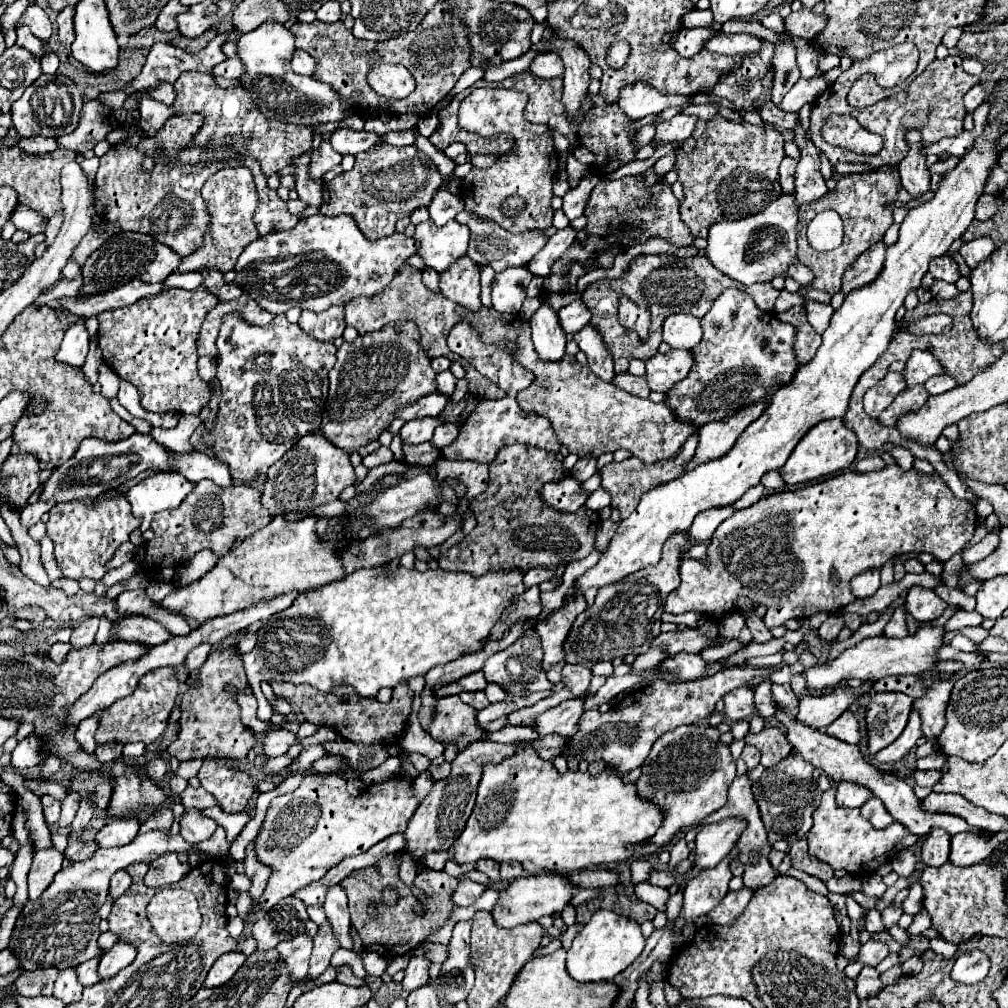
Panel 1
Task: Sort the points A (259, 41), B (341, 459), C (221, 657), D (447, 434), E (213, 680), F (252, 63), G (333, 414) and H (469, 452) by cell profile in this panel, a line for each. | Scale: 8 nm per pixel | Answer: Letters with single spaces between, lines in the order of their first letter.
A F
B
C E
D
G
H

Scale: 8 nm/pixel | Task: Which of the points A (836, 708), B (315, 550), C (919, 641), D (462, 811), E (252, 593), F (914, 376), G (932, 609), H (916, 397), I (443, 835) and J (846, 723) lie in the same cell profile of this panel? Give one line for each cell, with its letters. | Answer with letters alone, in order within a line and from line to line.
A
B E
C
D I
F
G
H
J

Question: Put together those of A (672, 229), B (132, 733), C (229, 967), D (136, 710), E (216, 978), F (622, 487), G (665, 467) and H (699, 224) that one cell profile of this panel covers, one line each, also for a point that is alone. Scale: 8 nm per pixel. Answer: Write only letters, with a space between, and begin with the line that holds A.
A
B D
C E
F G
H

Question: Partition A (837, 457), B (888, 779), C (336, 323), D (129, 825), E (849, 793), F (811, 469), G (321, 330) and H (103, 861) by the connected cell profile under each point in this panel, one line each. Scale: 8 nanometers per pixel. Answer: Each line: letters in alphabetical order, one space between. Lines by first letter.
A F
B
C G
D
E
H

